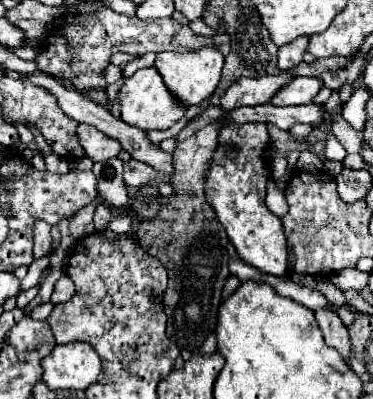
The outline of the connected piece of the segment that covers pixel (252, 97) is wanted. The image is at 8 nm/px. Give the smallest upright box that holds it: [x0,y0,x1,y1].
[220,72,292,110]

